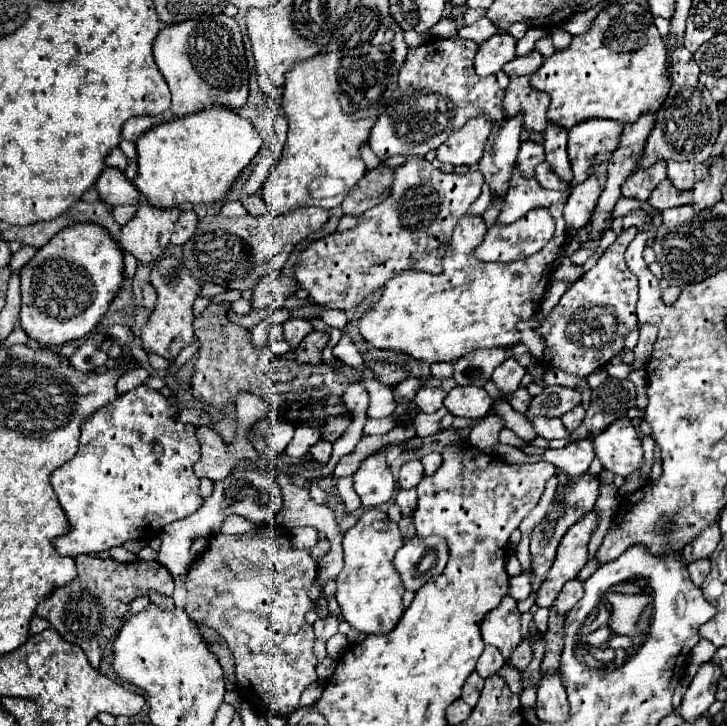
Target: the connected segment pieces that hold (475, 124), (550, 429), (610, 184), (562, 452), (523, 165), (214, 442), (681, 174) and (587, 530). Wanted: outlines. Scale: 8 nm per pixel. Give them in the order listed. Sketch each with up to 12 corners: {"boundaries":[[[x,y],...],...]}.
{"boundaries":[[[471,117],[437,149],[451,165],[475,165],[491,121]],[[531,417],[537,435],[545,439],[569,437],[561,419]],[[655,115],[623,127],[589,237],[611,227],[611,209],[653,129]],[[593,441],[545,449],[543,461],[579,477],[595,459]],[[523,141],[517,157],[521,173],[533,175],[545,161],[541,143]],[[197,427],[199,479],[225,479],[239,459],[261,459],[247,437],[225,445],[209,427]],[[667,161],[667,173],[677,189],[693,189],[709,177],[705,163]],[[593,509],[563,535],[553,567],[537,591],[551,607],[561,587],[589,559],[587,545],[599,523]]]}

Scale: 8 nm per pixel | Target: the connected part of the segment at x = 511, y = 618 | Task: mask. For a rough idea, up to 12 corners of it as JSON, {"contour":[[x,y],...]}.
{"contour":[[507,595],[481,623],[485,645],[505,659],[521,641],[517,601]]}

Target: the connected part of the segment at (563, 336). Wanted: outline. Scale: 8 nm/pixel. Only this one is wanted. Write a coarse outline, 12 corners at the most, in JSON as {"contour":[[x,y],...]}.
{"contour":[[625,229],[537,327],[543,365],[605,367],[637,327]]}

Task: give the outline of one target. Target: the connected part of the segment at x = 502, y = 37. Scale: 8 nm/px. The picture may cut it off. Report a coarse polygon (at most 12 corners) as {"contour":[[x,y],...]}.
{"contour":[[497,31],[479,45],[477,75],[493,75],[515,57],[515,39]]}

